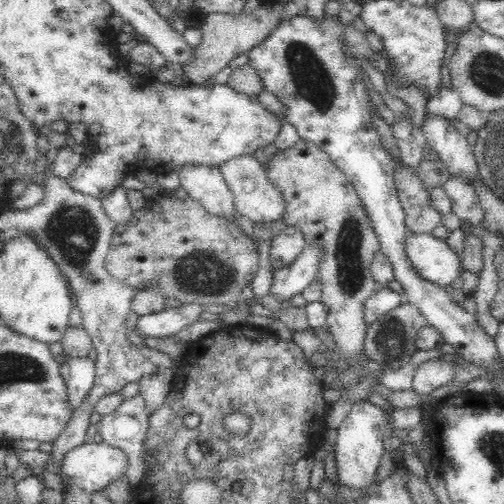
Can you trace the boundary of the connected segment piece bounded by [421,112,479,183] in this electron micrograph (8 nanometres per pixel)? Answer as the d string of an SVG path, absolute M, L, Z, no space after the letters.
M427 112L421 132L426 143L438 153L439 161L445 164L447 171L472 183L479 174L479 168L467 137L461 135L447 118Z

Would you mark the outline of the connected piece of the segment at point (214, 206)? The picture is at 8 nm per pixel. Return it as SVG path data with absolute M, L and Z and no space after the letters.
M186 165L177 174L189 197L200 203L208 213L235 220L234 195L217 166Z

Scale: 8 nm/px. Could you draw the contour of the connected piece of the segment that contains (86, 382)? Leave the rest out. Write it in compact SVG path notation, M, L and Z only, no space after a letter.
M67 358L60 365L61 378L66 383L66 401L70 405L70 416L84 402L95 380L95 363L90 358Z

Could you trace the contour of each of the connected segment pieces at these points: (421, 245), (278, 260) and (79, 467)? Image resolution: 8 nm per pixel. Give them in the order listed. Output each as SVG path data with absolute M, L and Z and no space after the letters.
M406 232L405 247L414 270L438 286L445 288L462 274L460 255L432 233Z
M287 226L281 230L271 237L269 254L271 266L279 269L291 265L302 252L305 243L303 232L298 227Z
M90 440L69 450L61 464L61 476L88 494L104 491L112 481L126 476L127 470L128 459L123 450Z

